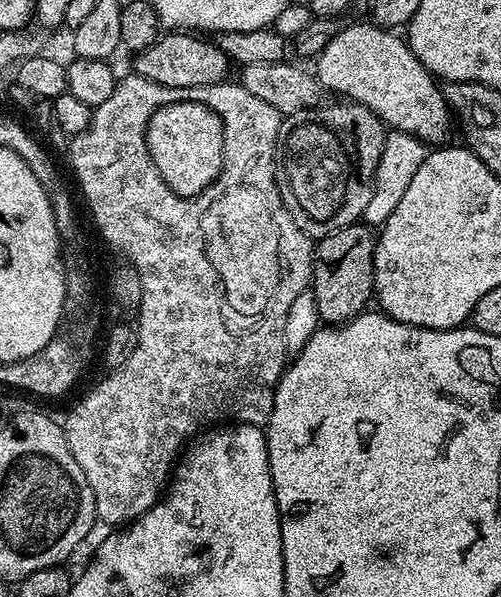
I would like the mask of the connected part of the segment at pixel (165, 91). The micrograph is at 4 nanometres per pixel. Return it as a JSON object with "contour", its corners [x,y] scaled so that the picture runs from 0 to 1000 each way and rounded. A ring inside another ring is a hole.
{"contour":[[[265,122],[248,124],[238,131],[232,149],[224,149],[224,162],[216,162],[216,169],[208,169],[208,176],[188,181],[188,194],[184,203],[176,209],[176,216],[168,223],[146,228],[138,235],[140,240],[140,273],[148,278],[148,293],[156,298],[156,313],[164,318],[164,327],[172,332],[172,340],[180,345],[180,360],[188,365],[188,374],[196,379],[196,387],[204,392],[204,400],[222,414],[228,420],[238,420],[246,427],[246,436],[257,437],[265,446],[275,449],[275,456],[283,459],[283,504],[275,509],[271,516],[271,526],[275,526],[275,534],[271,533],[271,546],[275,551],[275,581],[263,591],[259,606],[255,610],[253,625],[246,635],[236,635],[228,642],[228,650],[222,652],[220,662],[212,655],[204,655],[196,662],[196,675],[188,668],[164,668],[148,682],[148,702],[130,704],[128,720],[132,724],[132,737],[136,739],[136,752],[144,752],[144,765],[152,765],[152,779],[160,779],[160,786],[168,786],[168,799],[176,799],[176,812],[184,812],[184,832],[192,839],[192,864],[194,868],[206,869],[208,873],[226,878],[226,879],[257,879],[267,874],[267,871],[277,869],[297,849],[307,848],[315,841],[319,831],[325,827],[327,817],[335,809],[335,797],[341,794],[343,784],[349,781],[351,771],[357,767],[359,757],[365,754],[367,744],[381,732],[393,730],[397,724],[405,719],[417,717],[421,712],[451,712],[461,709],[499,709],[505,715],[523,715],[525,712],[537,710],[539,693],[543,692],[543,678],[547,677],[547,655],[555,650],[555,640],[563,630],[563,623],[571,620],[575,613],[575,593],[571,595],[571,539],[579,534],[579,519],[587,514],[587,506],[603,494],[603,486],[617,482],[623,474],[623,462],[627,457],[627,417],[629,409],[623,405],[621,395],[611,394],[595,382],[591,370],[583,370],[583,363],[575,357],[575,350],[567,343],[567,337],[559,330],[555,320],[539,320],[543,327],[535,327],[531,333],[539,340],[523,340],[523,343],[535,343],[535,353],[527,353],[527,347],[519,347],[523,353],[511,353],[503,350],[507,357],[483,357],[483,343],[479,340],[479,357],[467,353],[467,340],[435,340],[435,374],[443,380],[443,404],[431,404],[431,407],[395,407],[391,410],[391,384],[387,384],[387,407],[383,407],[383,394],[379,394],[379,380],[387,380],[387,374],[395,374],[403,367],[403,357],[411,360],[411,347],[403,347],[407,333],[423,323],[439,323],[439,310],[451,310],[459,307],[463,310],[483,310],[483,273],[547,273],[547,238],[555,233],[555,216],[561,213],[565,203],[565,194],[555,191],[551,183],[543,183],[543,176],[535,176],[535,169],[519,169],[519,162],[503,162],[503,156],[495,156],[495,149],[483,146],[481,137],[475,136],[453,136],[447,139],[433,139],[431,142],[407,142],[405,146],[385,146],[383,149],[343,149],[335,142],[311,142],[311,136],[295,136],[295,129],[279,129],[277,126]],[[343,171],[399,171],[407,176],[421,179],[431,191],[435,191],[445,203],[445,276],[443,286],[435,295],[429,296],[427,307],[415,310],[399,325],[371,332],[367,328],[355,328],[343,320],[329,307],[327,298],[321,296],[319,290],[313,286],[311,276],[305,273],[305,263],[299,261],[295,253],[295,243],[291,241],[291,218],[295,216],[297,199],[321,178],[331,178]]]}

